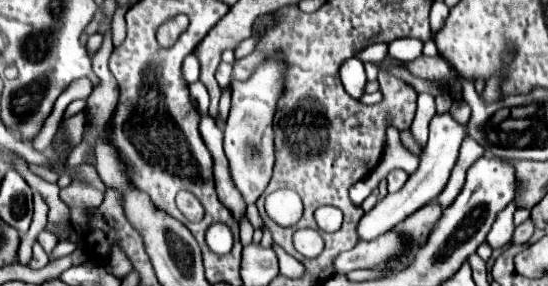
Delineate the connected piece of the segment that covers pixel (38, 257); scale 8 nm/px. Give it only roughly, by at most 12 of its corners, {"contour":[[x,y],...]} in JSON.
{"contour":[[38,242],[32,247],[29,269],[43,269],[49,257]]}

